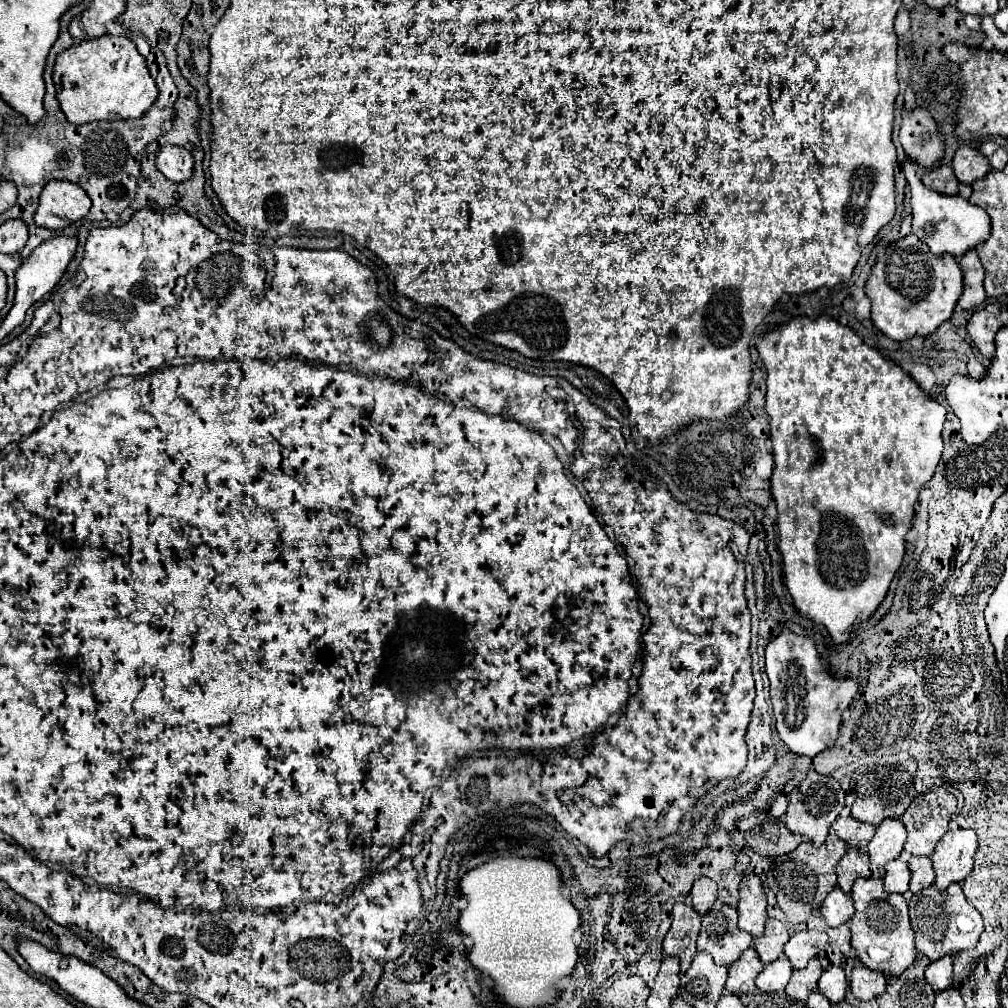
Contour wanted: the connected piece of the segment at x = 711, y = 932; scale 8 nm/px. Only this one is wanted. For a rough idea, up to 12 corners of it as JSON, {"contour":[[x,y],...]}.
{"contour":[[716,902],[696,940],[718,966],[730,966],[752,944],[738,910]]}

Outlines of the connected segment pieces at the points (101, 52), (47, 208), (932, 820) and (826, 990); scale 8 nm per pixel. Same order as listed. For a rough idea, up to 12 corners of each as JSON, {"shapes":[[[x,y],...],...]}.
{"shapes":[[[126,36],[56,56],[72,124],[140,118],[156,100]],[[74,182],[44,186],[34,222],[64,228],[88,214],[92,200]],[[944,788],[918,796],[902,816],[904,850],[930,856],[948,830],[956,798]],[[830,966],[818,980],[818,992],[832,1004],[846,996],[842,966]]]}

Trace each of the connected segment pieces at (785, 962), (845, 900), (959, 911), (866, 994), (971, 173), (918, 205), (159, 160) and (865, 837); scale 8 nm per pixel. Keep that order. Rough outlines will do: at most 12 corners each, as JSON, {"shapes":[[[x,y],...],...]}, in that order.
{"shapes":[[[786,956],[770,962],[756,978],[760,992],[780,992],[792,976]],[[836,886],[822,904],[828,926],[838,928],[854,914],[852,898]],[[960,884],[908,898],[916,948],[932,962],[974,948],[982,916]],[[854,960],[850,992],[870,1002],[886,990],[886,976]],[[972,146],[952,160],[960,182],[972,184],[990,172],[990,162]],[[908,158],[912,234],[960,258],[990,238],[990,216],[926,188]],[[164,146],[156,168],[172,182],[194,172],[194,158],[182,146]],[[840,816],[832,830],[848,848],[864,848],[874,826],[852,816]]]}

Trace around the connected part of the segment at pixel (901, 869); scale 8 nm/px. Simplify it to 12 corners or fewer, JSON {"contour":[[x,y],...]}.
{"contour":[[904,860],[886,864],[886,892],[904,894],[910,870]]}

